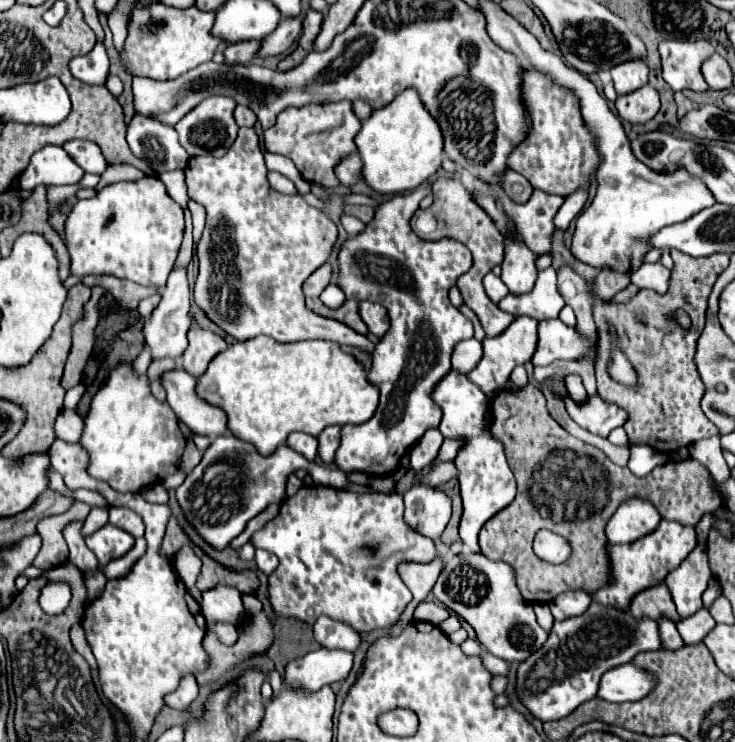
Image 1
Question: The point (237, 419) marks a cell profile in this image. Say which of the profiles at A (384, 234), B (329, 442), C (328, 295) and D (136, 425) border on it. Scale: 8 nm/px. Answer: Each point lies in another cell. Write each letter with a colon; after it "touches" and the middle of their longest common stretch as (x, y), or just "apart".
A: touches (377, 405)
B: touches (329, 425)
C: apart
D: apart

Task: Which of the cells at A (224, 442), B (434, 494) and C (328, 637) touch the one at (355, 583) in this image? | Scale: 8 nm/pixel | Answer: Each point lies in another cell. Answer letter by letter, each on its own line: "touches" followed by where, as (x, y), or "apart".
A: touches (329, 486)
B: touches (411, 525)
C: touches (337, 619)

